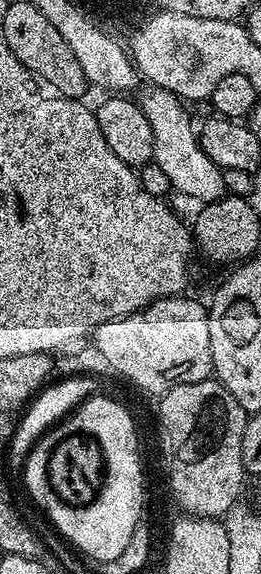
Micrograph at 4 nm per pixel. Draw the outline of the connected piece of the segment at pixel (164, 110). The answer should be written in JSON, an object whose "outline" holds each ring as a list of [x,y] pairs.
{"outline":[[[150,85],[146,89],[142,96],[137,96],[136,102],[152,128],[152,162],[164,169],[164,177],[168,177],[175,192],[179,191],[190,199],[199,199],[197,202],[202,205],[223,198],[218,191],[218,179],[224,172],[200,149],[196,123],[190,120],[186,112],[187,104],[163,88]]]}

